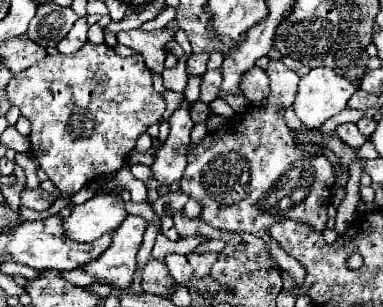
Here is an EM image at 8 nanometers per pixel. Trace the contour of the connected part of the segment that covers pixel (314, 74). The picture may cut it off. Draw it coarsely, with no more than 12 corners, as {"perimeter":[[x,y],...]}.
{"perimeter":[[327,67],[301,77],[293,109],[317,129],[343,111],[359,81]]}

